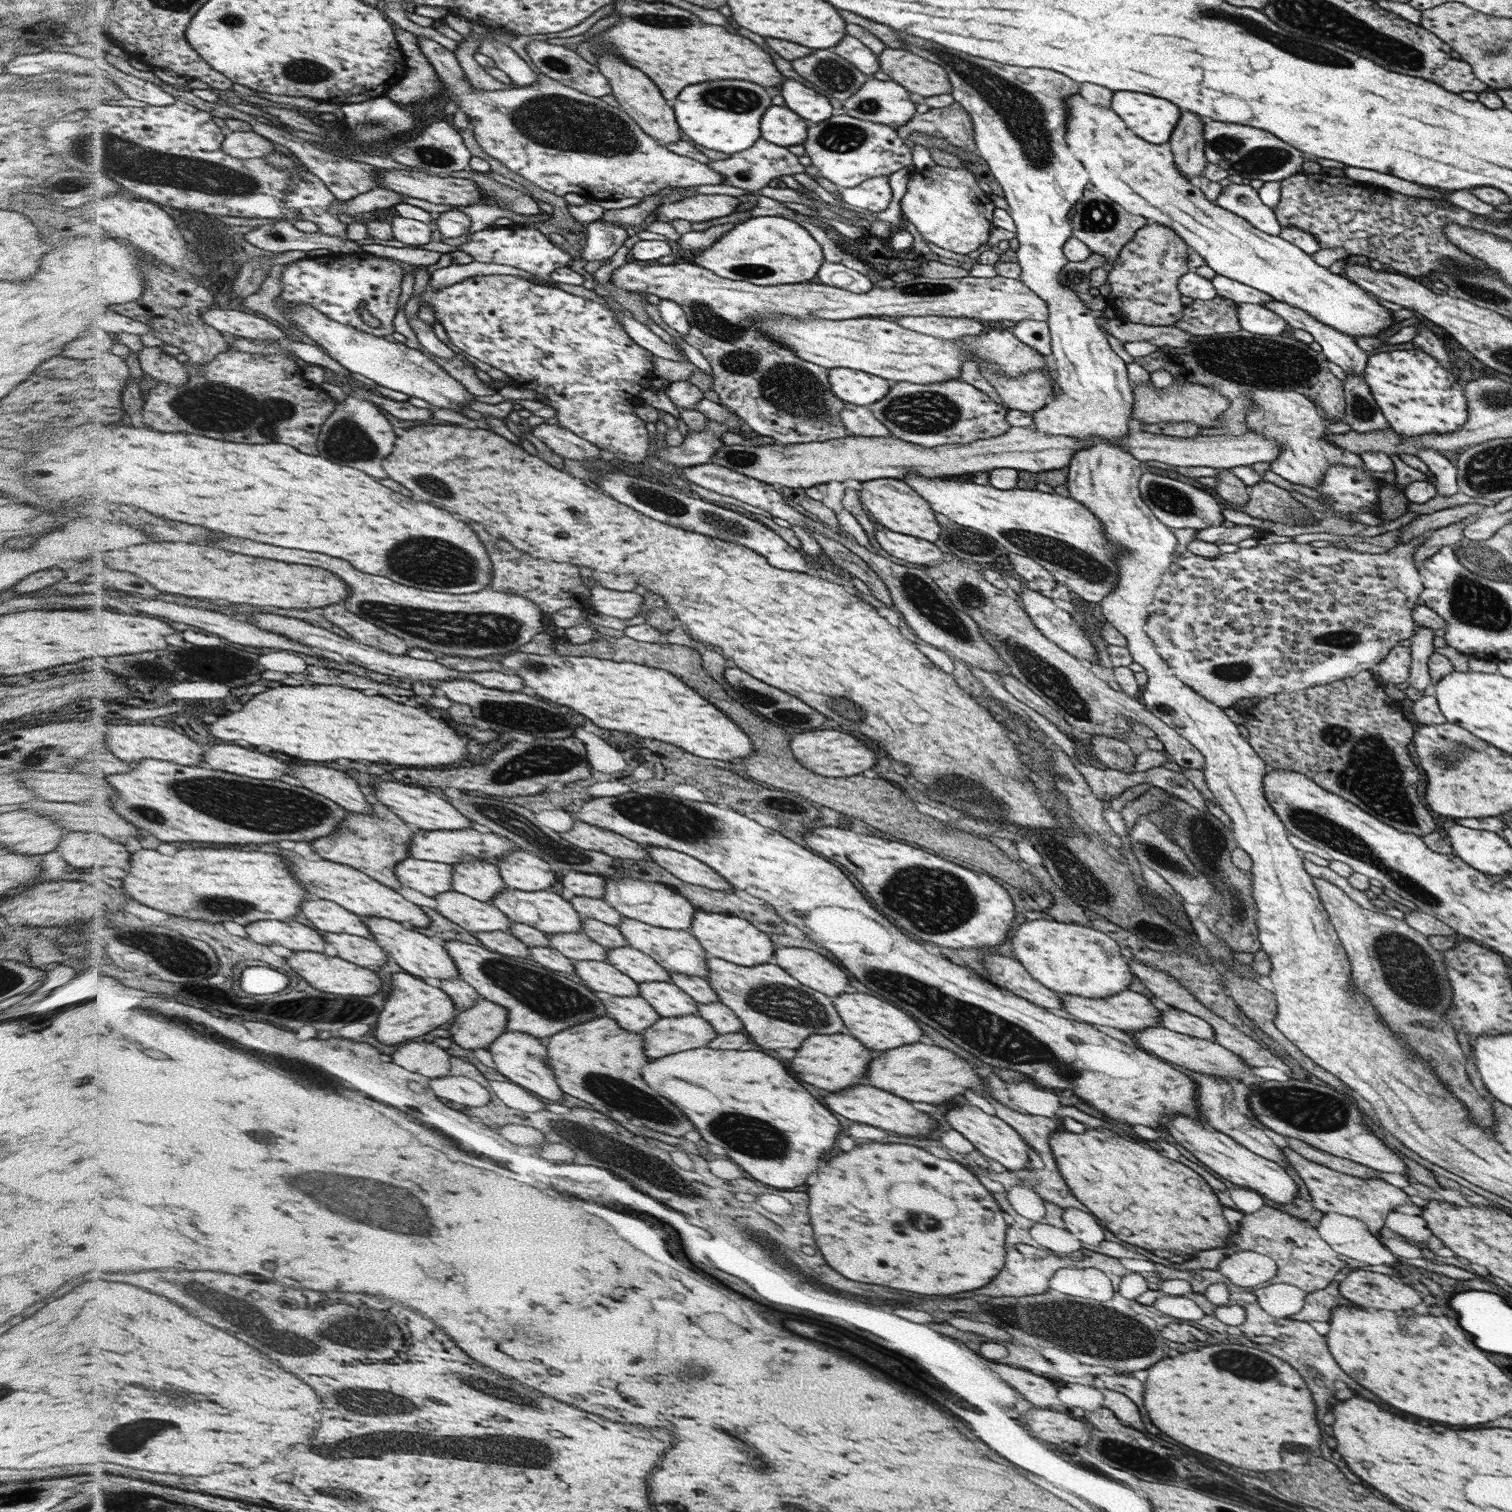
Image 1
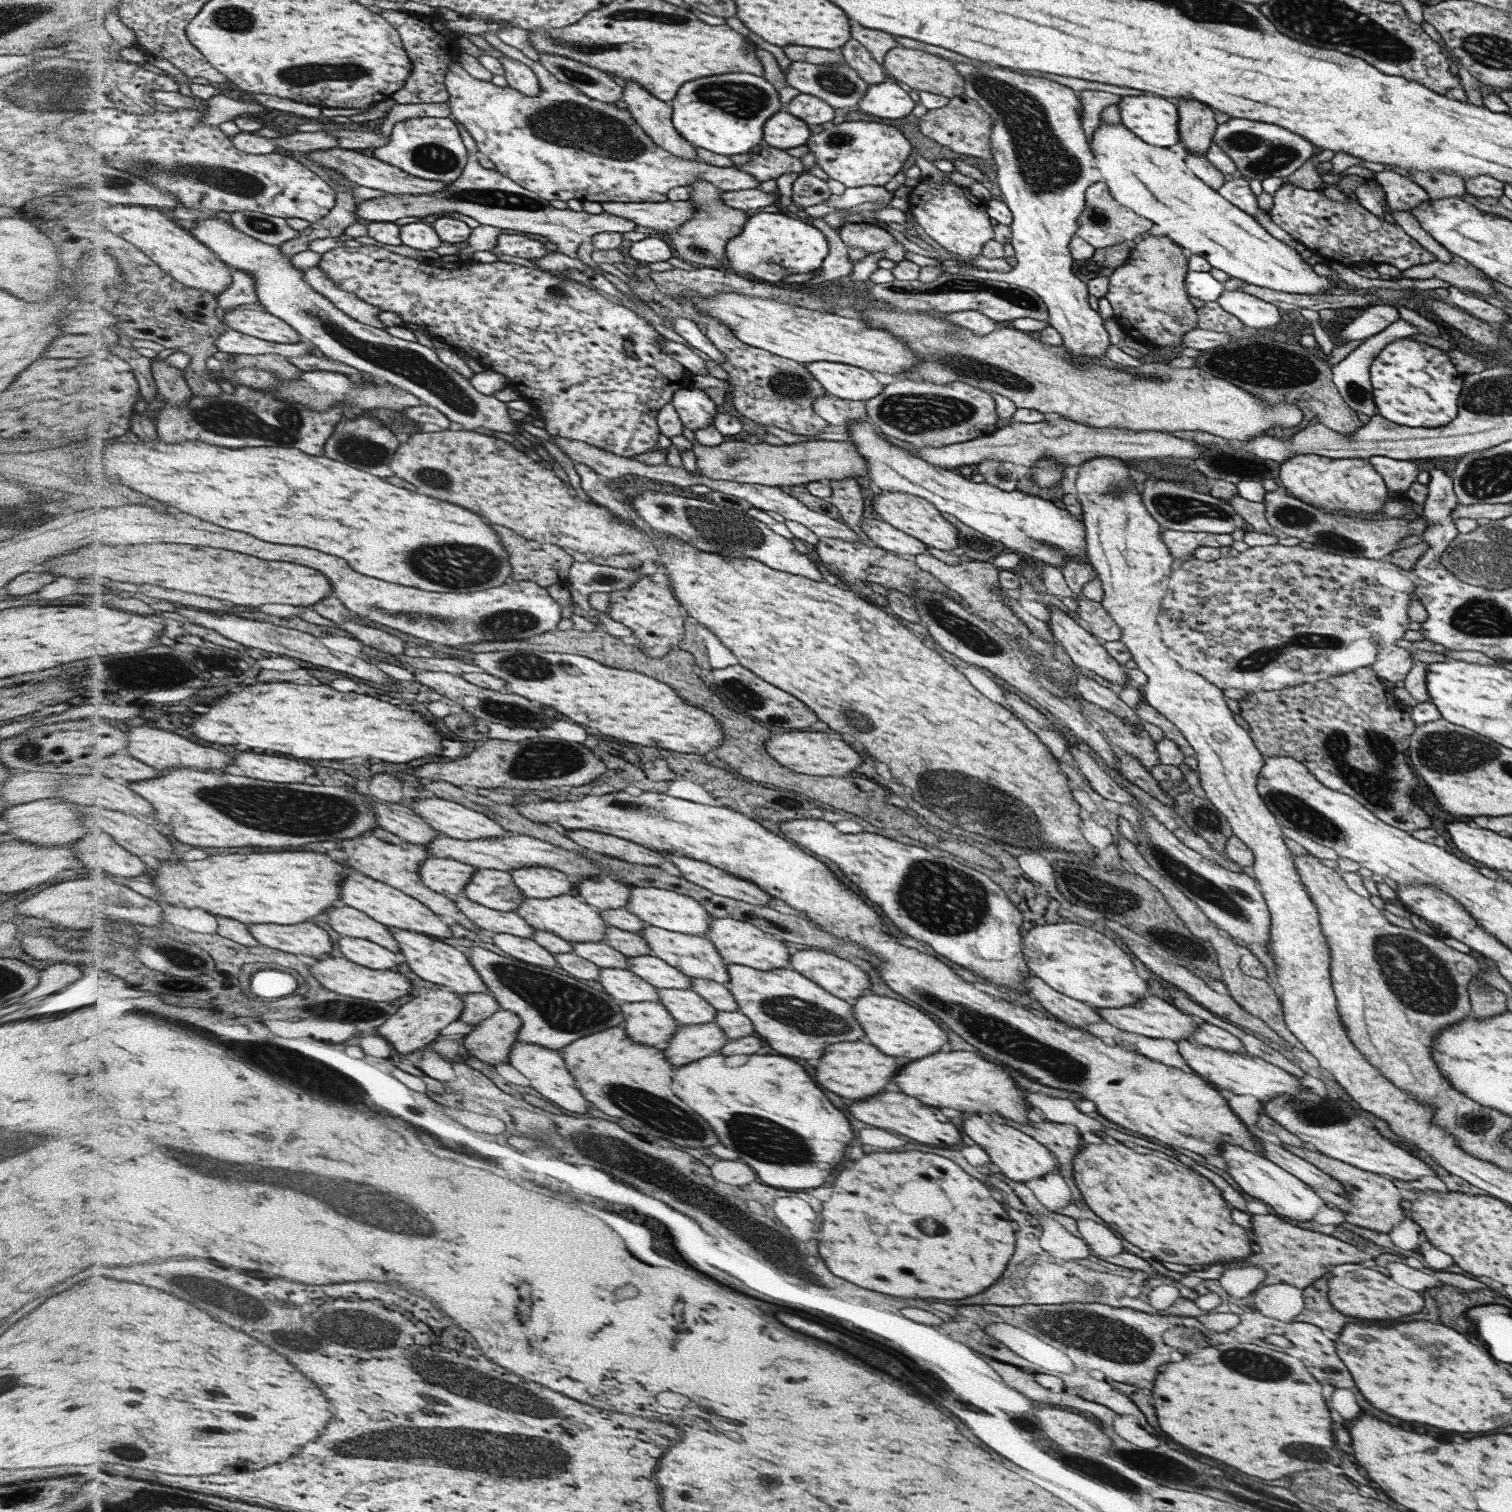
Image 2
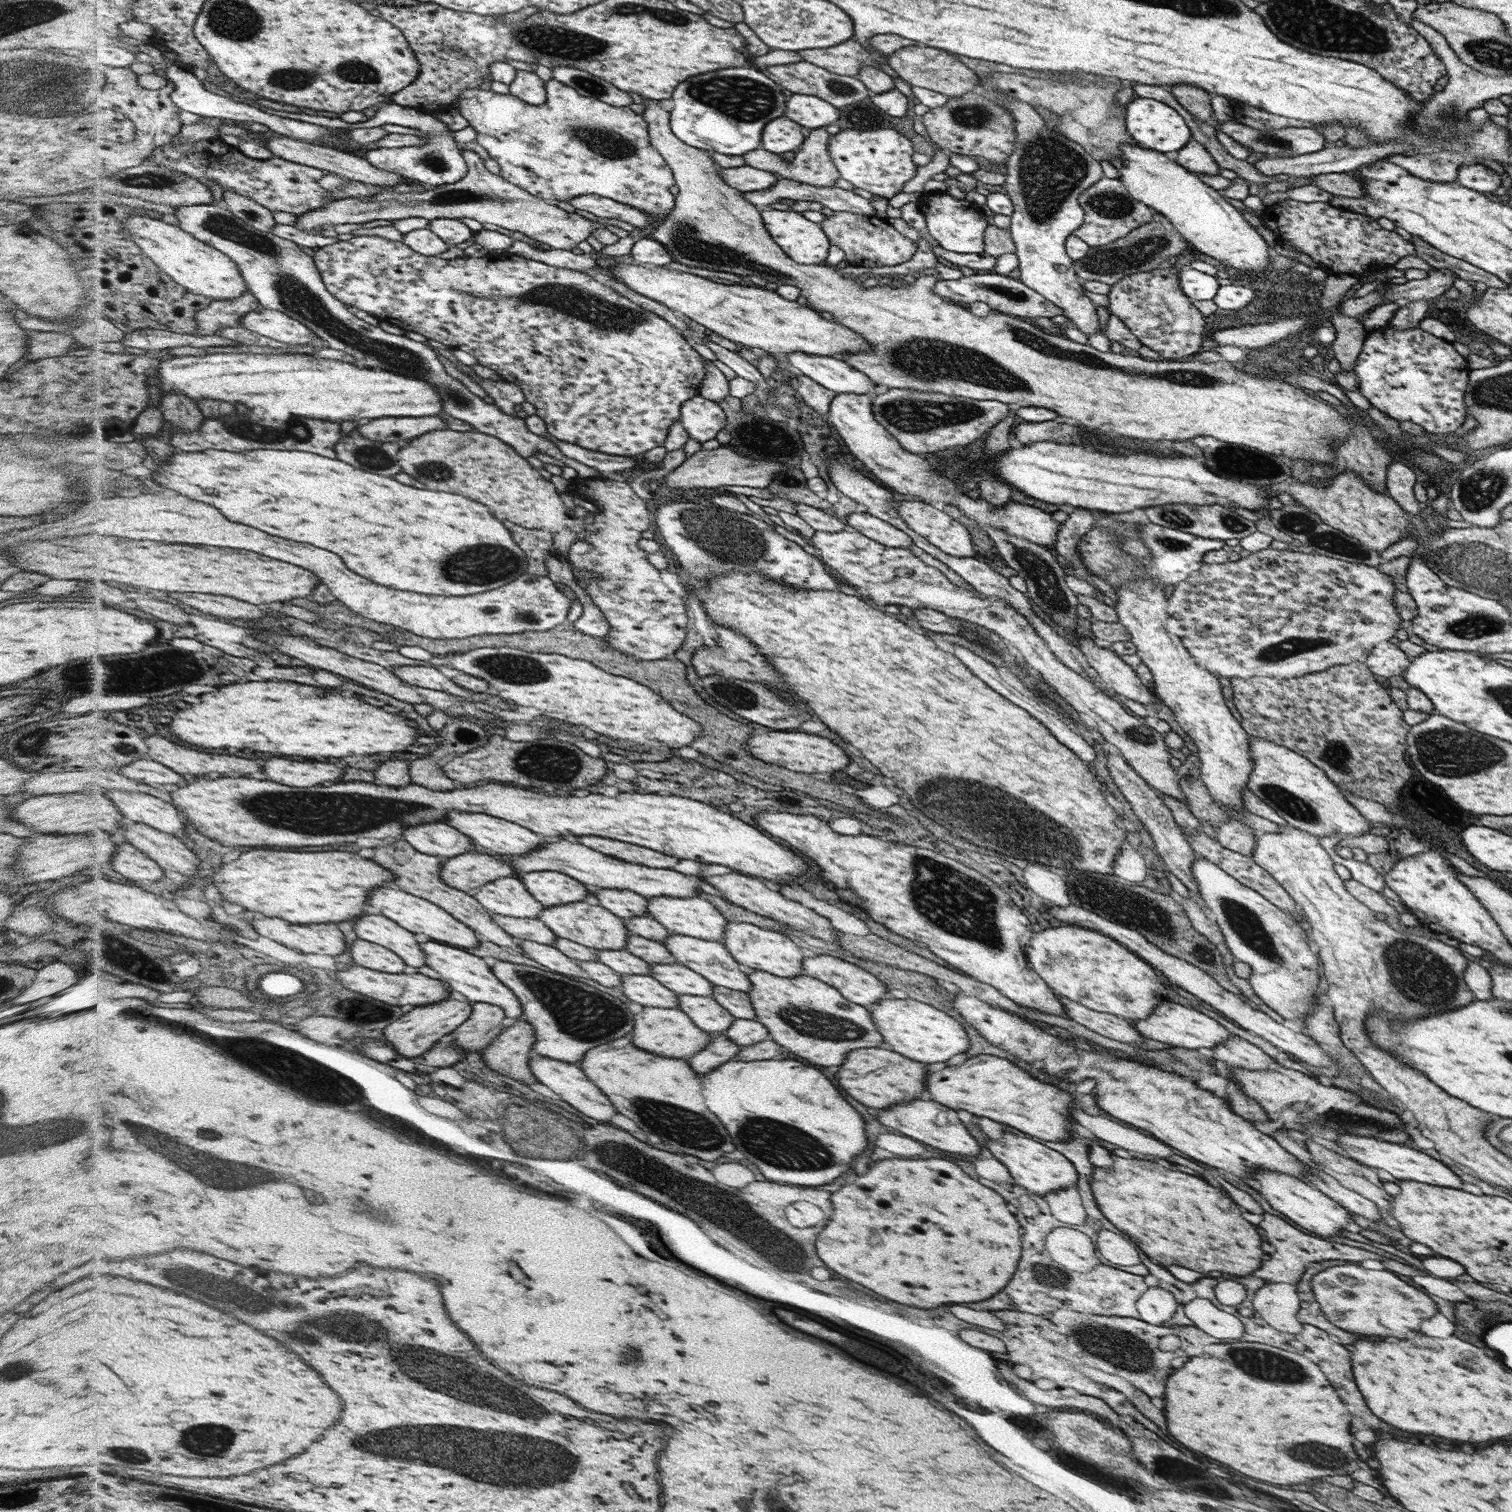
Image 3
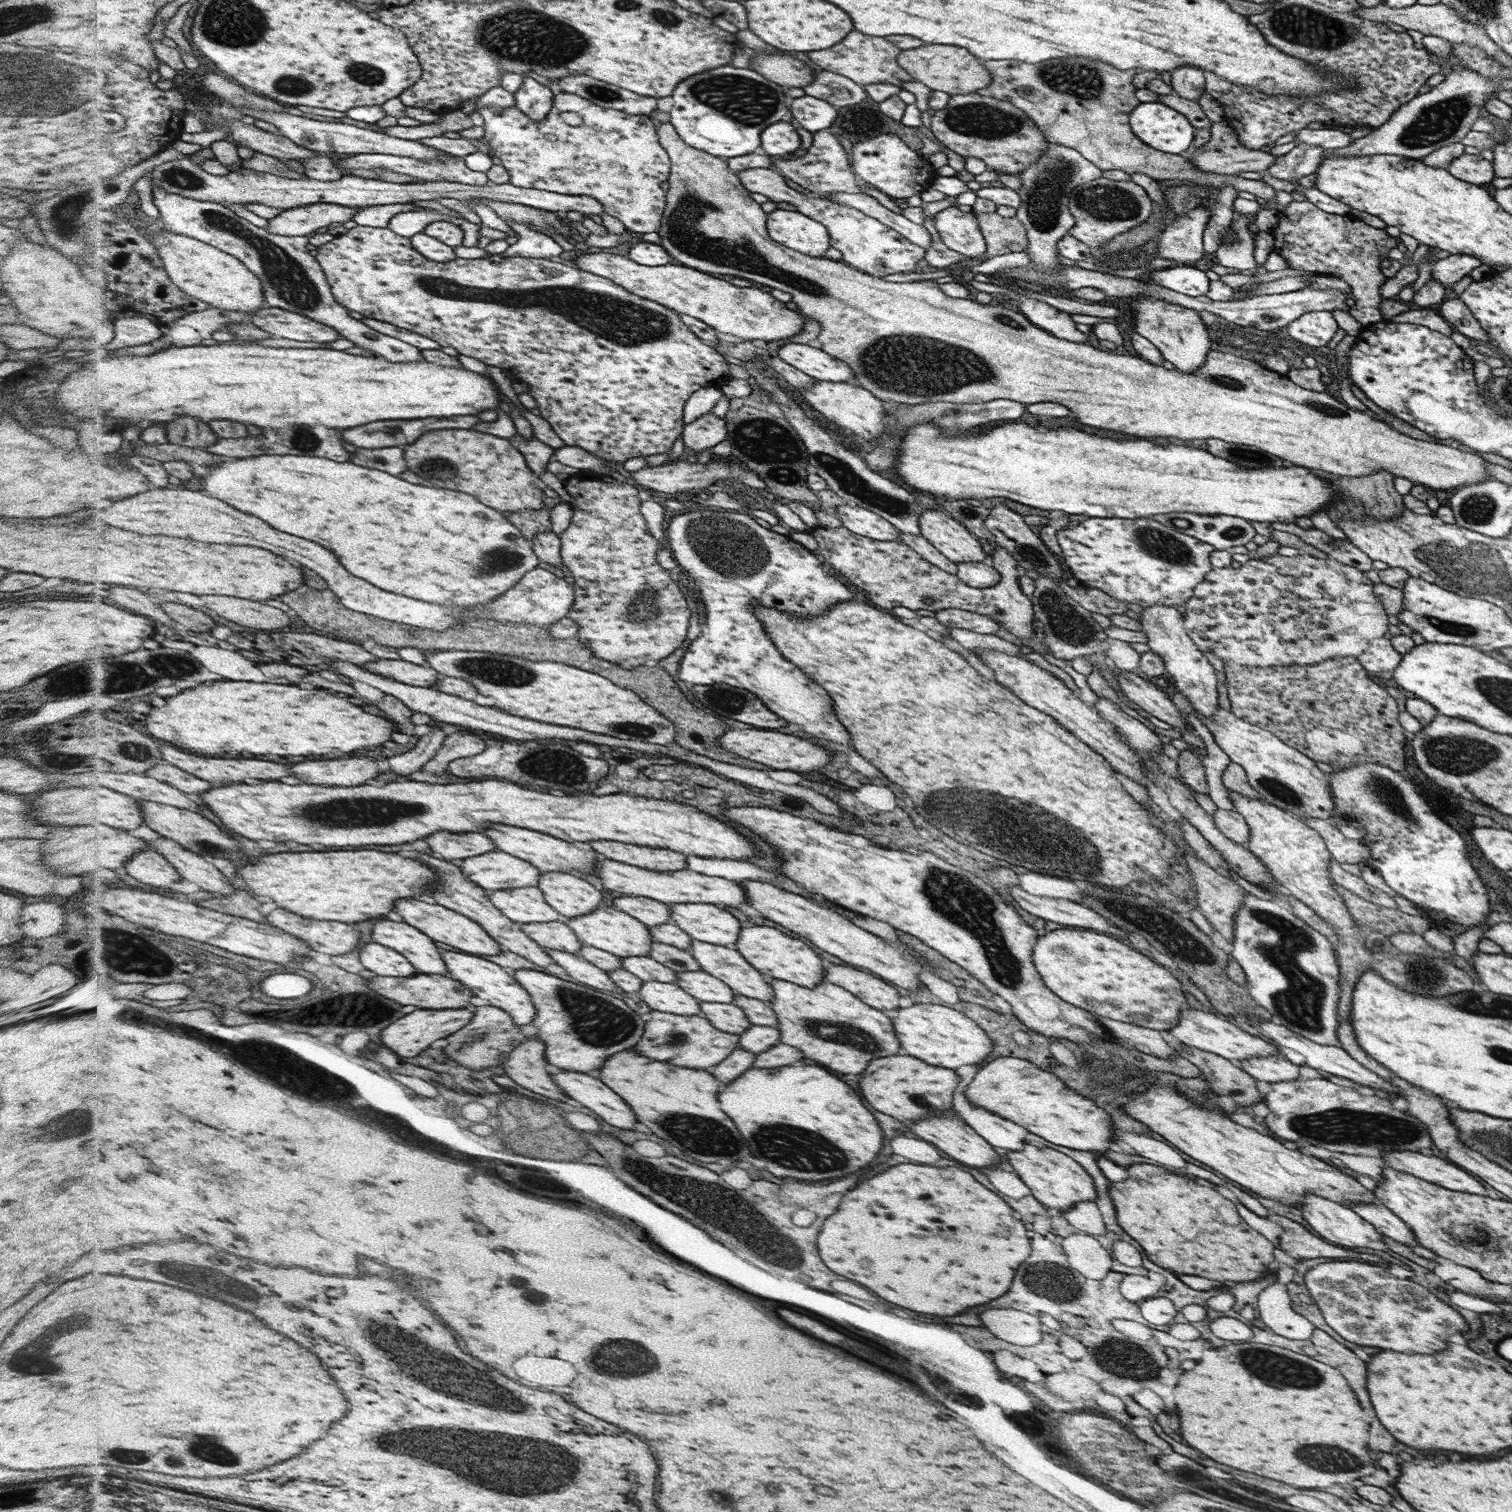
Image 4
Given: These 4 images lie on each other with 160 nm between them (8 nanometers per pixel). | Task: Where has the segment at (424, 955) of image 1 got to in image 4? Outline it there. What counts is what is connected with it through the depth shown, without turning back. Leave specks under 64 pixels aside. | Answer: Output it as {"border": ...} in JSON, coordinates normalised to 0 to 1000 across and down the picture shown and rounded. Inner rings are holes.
{"border":[[[298,627],[296,630],[294,630],[293,634],[298,647],[306,649],[312,655],[313,659],[320,660],[324,664],[334,668],[343,679],[353,675],[355,669],[351,657],[349,657],[349,655],[344,652],[344,650],[339,646],[335,644],[330,637],[325,636],[324,634],[320,632],[311,632]]]}

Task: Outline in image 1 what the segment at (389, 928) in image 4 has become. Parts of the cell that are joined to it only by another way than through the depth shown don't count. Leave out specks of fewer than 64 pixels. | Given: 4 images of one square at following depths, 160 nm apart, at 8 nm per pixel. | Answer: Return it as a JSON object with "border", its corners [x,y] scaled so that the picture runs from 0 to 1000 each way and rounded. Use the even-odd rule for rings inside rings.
{"border":[[[212,594],[202,595],[200,597],[200,604],[202,608],[213,616],[232,618],[247,622],[240,608],[225,599],[224,597]]]}

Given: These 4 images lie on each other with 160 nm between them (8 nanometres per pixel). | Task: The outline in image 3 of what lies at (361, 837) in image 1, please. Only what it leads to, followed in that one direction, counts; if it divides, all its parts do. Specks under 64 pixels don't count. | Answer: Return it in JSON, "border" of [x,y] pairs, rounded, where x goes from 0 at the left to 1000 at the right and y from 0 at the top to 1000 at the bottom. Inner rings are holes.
{"border":[[[265,554],[260,556],[259,558],[249,560],[247,569],[256,574],[261,579],[259,583],[259,586],[261,587],[275,592],[276,594],[282,595],[283,597],[288,597],[288,599],[293,600],[294,602],[296,603],[296,604],[300,605],[304,610],[307,610],[311,612],[320,623],[323,624],[327,624],[337,628],[339,630],[340,632],[347,632],[347,628],[342,625],[342,621],[325,608],[325,604],[321,602],[317,597],[316,595],[313,595],[312,590],[308,591],[302,589],[296,586],[291,581],[294,570],[293,567],[274,562],[270,556],[267,557],[267,554]]]}

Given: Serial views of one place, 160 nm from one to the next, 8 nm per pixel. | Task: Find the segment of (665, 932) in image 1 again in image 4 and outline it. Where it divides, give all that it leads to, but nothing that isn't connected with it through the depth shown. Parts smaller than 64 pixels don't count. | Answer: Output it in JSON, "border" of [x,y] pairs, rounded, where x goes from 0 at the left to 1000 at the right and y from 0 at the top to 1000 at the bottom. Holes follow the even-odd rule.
{"border":[[[460,621],[455,629],[466,643],[481,650],[486,657],[508,663],[513,659],[507,646],[497,640],[489,629]]]}

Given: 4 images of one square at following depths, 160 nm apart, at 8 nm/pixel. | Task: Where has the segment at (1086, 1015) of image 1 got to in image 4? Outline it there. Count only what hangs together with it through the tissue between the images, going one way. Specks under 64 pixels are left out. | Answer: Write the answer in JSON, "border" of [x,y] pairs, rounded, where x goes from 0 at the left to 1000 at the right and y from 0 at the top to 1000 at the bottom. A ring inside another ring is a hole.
{"border":[[[785,666],[780,669],[780,675],[775,681],[772,681],[772,683],[779,687],[781,690],[784,692],[789,692],[790,693],[809,698],[817,703],[825,699],[848,699],[847,696],[846,696],[847,692],[837,688],[836,687],[821,682],[804,669],[798,670],[795,667],[792,668]]]}

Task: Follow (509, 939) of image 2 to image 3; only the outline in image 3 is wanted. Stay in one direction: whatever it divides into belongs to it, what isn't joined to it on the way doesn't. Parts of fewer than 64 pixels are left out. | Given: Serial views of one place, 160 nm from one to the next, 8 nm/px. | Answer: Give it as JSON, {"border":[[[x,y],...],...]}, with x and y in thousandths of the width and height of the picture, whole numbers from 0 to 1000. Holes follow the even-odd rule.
{"border":[[[342,621],[342,625],[347,628],[347,632],[362,642],[374,644],[376,646],[386,646],[387,643],[381,635],[372,631],[367,626],[356,624],[347,621]]]}

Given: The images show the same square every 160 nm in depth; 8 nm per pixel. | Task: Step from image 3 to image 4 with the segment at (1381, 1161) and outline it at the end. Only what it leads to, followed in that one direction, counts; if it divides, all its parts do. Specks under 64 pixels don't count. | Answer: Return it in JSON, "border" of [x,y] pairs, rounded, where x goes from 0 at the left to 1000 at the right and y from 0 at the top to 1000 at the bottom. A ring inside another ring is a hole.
{"border":[[[918,761],[914,765],[917,772],[940,779],[958,787],[983,791],[976,778],[949,764],[934,761]]]}

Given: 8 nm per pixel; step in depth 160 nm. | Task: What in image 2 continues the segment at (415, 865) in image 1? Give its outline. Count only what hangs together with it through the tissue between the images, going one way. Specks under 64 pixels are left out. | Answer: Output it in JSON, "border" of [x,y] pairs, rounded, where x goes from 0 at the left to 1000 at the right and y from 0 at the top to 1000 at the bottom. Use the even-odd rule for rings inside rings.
{"border":[[[299,567],[282,568],[277,574],[277,579],[283,588],[296,593],[302,593],[308,588],[312,579],[316,574]]]}

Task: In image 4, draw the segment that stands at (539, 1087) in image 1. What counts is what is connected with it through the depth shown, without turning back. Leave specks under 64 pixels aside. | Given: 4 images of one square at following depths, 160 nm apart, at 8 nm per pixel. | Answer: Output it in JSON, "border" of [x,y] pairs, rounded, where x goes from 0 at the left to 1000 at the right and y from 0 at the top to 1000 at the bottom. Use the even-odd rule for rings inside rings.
{"border":[[[364,706],[364,710],[367,716],[377,726],[396,737],[399,742],[409,746],[420,747],[419,743],[422,742],[420,735],[417,734],[417,731],[396,713],[369,706]]]}

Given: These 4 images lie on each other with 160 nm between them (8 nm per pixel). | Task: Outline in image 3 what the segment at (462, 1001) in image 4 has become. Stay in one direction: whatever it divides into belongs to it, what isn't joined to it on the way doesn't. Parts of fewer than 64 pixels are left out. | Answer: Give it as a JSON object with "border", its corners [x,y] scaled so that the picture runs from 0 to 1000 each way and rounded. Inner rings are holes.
{"border":[[[231,638],[229,641],[223,642],[223,646],[228,653],[247,660],[250,663],[254,664],[259,664],[259,665],[279,665],[279,664],[286,664],[286,663],[291,663],[294,660],[296,660],[298,657],[294,655],[294,651],[290,647],[286,647],[276,642],[271,642],[270,643],[259,644],[257,643],[251,643],[245,640],[241,640],[238,638]]]}

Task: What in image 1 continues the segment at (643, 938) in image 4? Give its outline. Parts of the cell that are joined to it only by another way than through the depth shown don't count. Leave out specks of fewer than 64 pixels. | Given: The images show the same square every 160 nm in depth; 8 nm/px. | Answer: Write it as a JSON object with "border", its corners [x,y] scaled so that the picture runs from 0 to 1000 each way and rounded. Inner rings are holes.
{"border":[[[332,589],[328,592],[328,595],[324,597],[331,602],[339,610],[347,610],[357,614],[361,618],[384,617],[385,606],[377,596],[373,595],[371,592],[365,589],[357,590],[345,590],[345,589]]]}

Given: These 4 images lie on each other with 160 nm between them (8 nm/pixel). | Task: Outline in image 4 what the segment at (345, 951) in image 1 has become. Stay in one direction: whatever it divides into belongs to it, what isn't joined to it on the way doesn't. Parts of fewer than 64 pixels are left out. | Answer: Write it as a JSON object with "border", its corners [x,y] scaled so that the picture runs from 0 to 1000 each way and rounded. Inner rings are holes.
{"border":[[[243,624],[238,628],[238,636],[251,646],[271,646],[276,642],[268,632],[250,624]]]}

